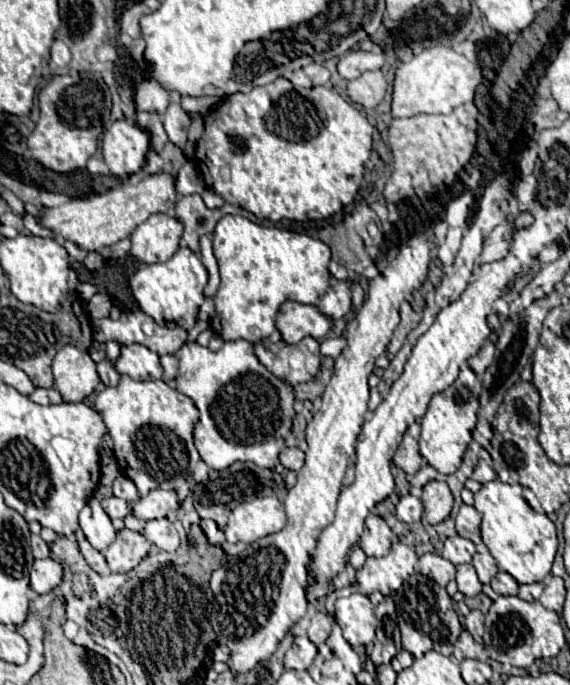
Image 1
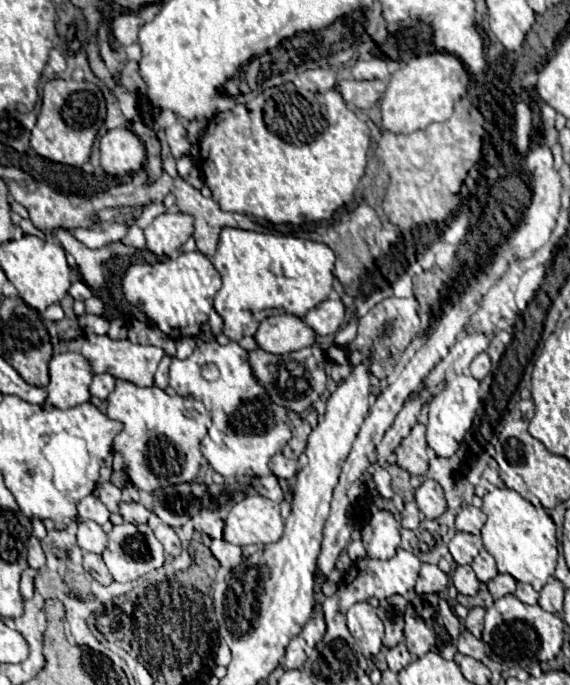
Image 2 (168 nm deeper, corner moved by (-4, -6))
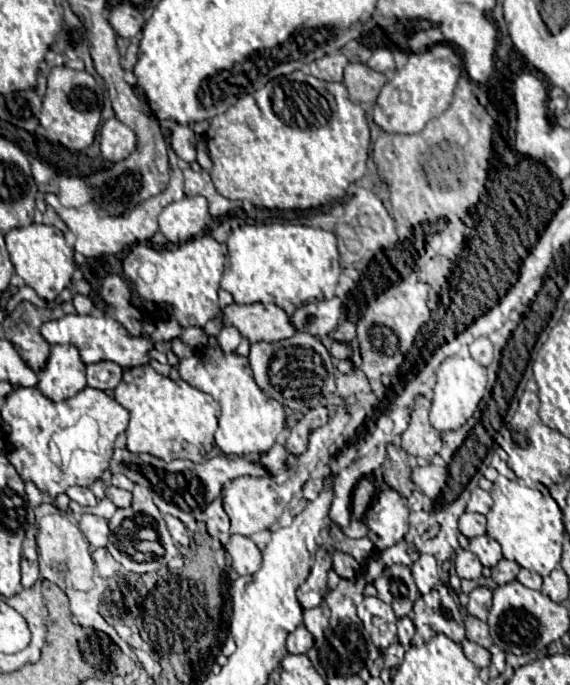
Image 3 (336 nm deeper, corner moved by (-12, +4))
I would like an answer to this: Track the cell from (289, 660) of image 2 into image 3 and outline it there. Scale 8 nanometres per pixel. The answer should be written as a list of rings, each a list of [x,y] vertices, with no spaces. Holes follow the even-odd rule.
[[[298,626],[294,632],[290,632],[286,640],[290,654],[306,654],[312,648],[312,644],[314,644],[312,634],[304,626]]]

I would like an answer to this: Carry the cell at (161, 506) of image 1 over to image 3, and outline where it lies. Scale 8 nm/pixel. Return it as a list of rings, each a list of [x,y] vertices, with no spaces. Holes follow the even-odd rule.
[[[106,486],[106,498],[112,500],[120,508],[130,506],[130,502],[132,502],[132,494],[128,490],[122,490],[122,488],[116,488],[116,486]]]

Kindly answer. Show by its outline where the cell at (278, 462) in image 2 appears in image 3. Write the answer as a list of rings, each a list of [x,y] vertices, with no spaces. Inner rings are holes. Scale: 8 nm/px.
[[[274,444],[272,450],[268,450],[268,454],[260,454],[260,456],[254,456],[252,460],[260,466],[264,466],[270,474],[278,474],[286,468],[286,458],[288,458],[288,452],[284,450],[284,446],[280,444]]]

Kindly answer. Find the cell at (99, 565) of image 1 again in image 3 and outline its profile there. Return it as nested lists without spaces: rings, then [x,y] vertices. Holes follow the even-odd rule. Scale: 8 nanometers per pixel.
[[[94,548],[94,550],[92,550],[92,560],[94,560],[96,570],[98,570],[98,574],[100,574],[102,578],[112,578],[112,576],[116,576],[116,572],[118,572],[118,568],[120,568],[120,564],[108,554],[106,548]]]

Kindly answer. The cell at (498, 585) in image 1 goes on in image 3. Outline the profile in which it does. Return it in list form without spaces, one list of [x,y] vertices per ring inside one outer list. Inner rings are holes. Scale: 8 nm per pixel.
[[[502,558],[502,560],[492,568],[492,580],[494,580],[496,584],[500,584],[500,586],[502,586],[502,584],[508,584],[508,582],[512,582],[512,580],[516,578],[518,570],[520,570],[520,566],[518,566],[516,562]]]

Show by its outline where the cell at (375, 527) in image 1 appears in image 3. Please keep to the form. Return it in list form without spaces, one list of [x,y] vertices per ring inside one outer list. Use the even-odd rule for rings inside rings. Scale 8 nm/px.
[[[390,486],[378,490],[362,522],[368,526],[368,538],[378,550],[394,546],[408,532],[408,504]]]

